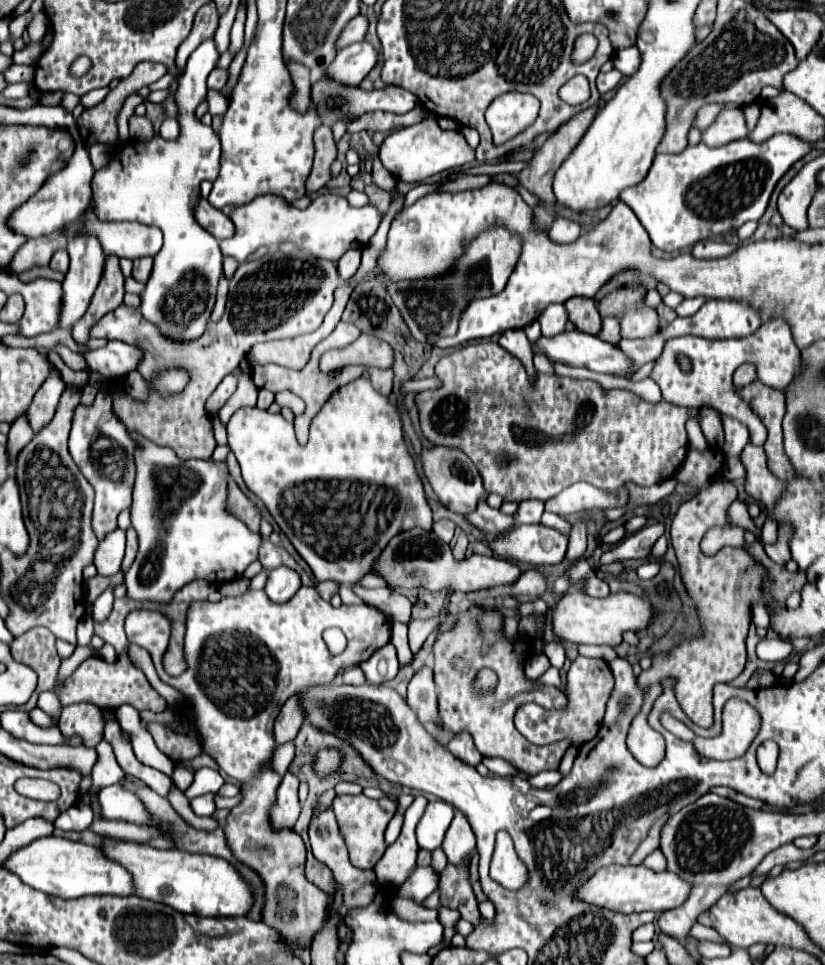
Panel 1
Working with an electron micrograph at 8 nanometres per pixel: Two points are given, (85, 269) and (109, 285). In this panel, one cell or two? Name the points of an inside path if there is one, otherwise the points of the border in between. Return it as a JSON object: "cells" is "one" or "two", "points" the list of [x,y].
{"cells":"two","points":[[70,329],[84,316],[89,308],[89,301],[92,301],[93,293],[97,289],[99,281],[101,281],[101,275],[104,273],[106,256]]}

